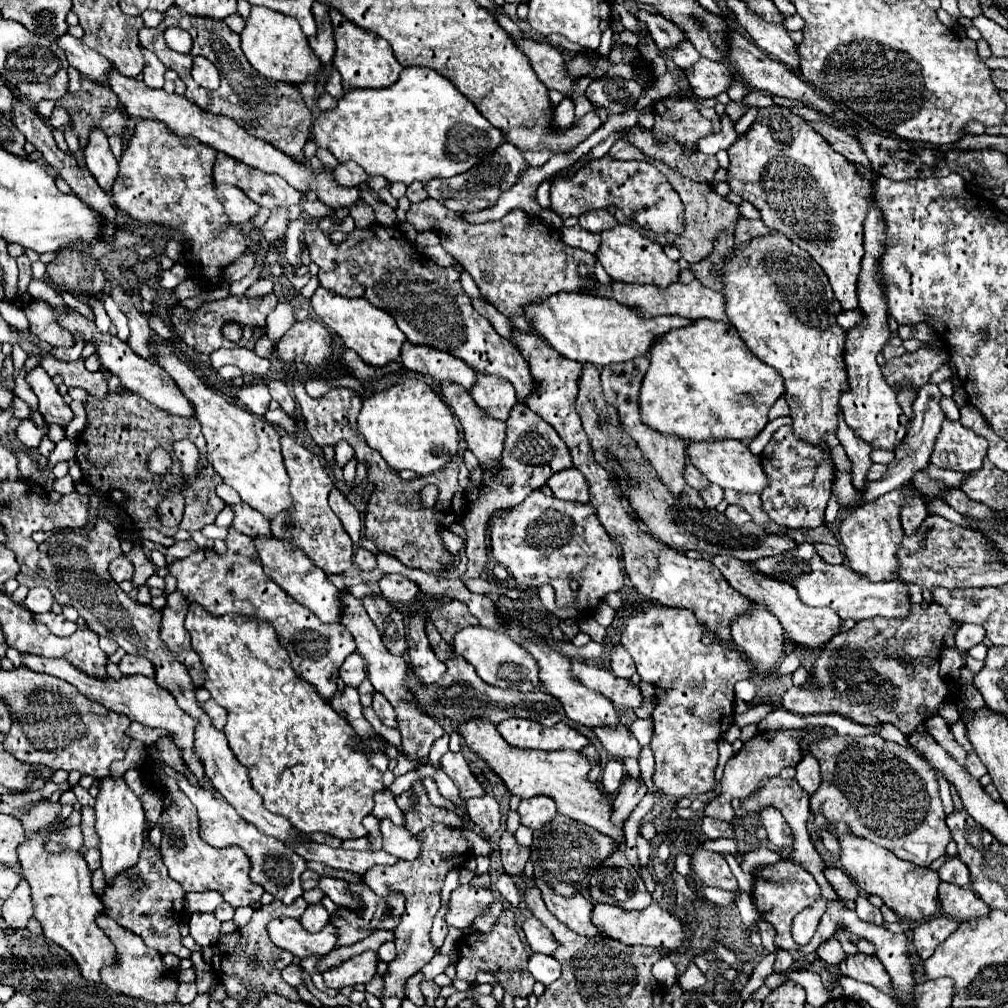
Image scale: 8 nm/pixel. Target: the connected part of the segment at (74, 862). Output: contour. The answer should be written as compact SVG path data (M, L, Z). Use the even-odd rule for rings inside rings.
M37 801L27 805L31 811L21 819L25 827L25 843L19 845L19 861L23 867L23 875L31 887L31 899L35 905L35 919L39 921L43 935L55 941L61 949L65 949L73 961L79 965L83 979L101 983L99 971L103 967L111 967L117 963L117 951L107 935L99 929L97 917L103 913L103 903L91 889L91 871L85 859L79 853L61 853L51 855L45 853L45 841L53 831L65 829L63 823L55 823L61 805Z

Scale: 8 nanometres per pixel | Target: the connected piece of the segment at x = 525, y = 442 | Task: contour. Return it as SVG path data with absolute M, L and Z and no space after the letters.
M517 403L507 419L507 437L503 443L501 459L491 467L481 467L481 489L485 489L483 495L477 497L475 503L469 505L469 513L465 517L465 529L467 529L467 573L477 577L485 563L487 563L487 525L495 511L511 509L519 505L531 491L539 489L553 473L569 469L573 465L571 453L563 439L557 435L557 431L543 421L537 413L531 409L525 409L525 405Z

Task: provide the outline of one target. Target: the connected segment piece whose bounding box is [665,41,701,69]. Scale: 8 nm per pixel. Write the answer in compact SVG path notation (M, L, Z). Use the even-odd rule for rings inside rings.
M681 41L681 47L671 47L665 49L665 55L671 57L675 61L675 65L689 69L689 65L693 65L701 55L697 53L697 49L693 49L693 45L689 45L689 41Z

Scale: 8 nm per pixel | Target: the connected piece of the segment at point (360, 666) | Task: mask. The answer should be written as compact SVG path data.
M353 653L345 659L341 665L341 681L349 687L359 687L359 683L367 677L365 673L365 661L361 661L359 653Z

